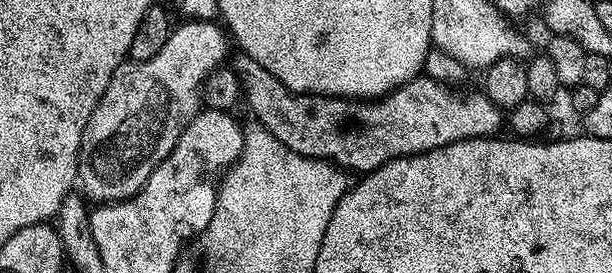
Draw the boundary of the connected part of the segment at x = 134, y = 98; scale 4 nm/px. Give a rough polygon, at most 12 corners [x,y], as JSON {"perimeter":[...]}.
{"perimeter":[[177,23],[114,70],[76,174],[128,199],[202,110],[229,33]]}

